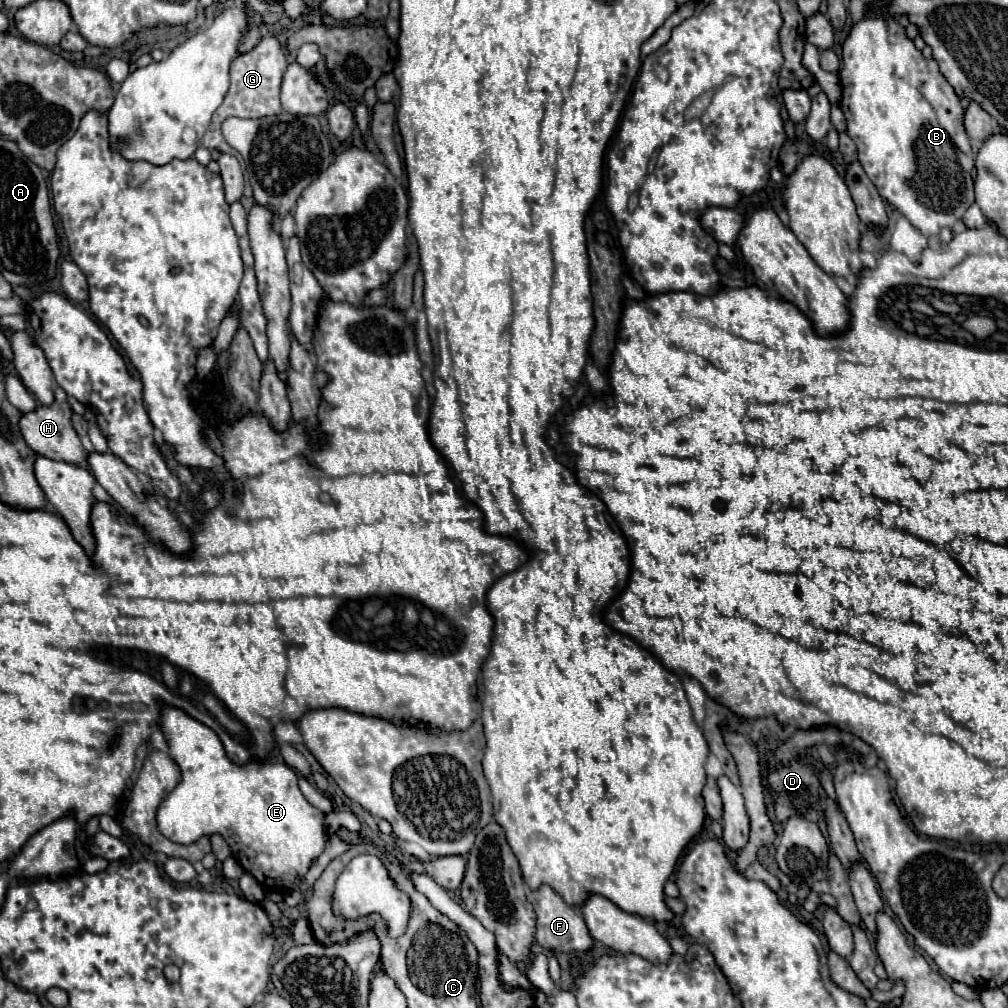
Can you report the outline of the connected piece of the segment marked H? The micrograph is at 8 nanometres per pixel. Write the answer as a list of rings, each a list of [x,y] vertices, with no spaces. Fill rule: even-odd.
[[[58,387],[54,391],[55,401],[52,405],[36,405],[34,411],[22,413],[20,417],[20,433],[24,437],[24,441],[28,443],[30,449],[34,449],[36,453],[50,457],[50,459],[58,459],[58,461],[68,461],[68,463],[82,463],[88,455],[88,451],[82,447],[76,431],[70,425],[70,405],[68,405],[68,395],[65,391]]]

